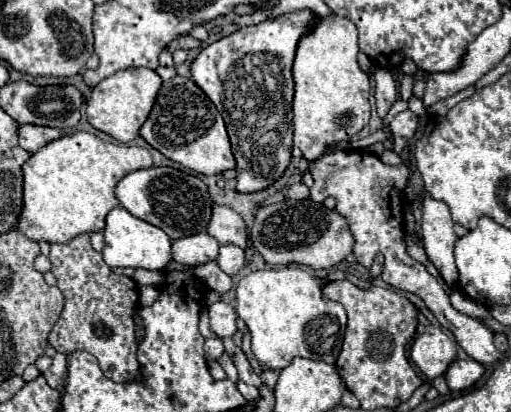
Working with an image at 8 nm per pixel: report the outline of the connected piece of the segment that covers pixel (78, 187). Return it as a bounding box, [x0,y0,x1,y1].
[17,132,151,244]

